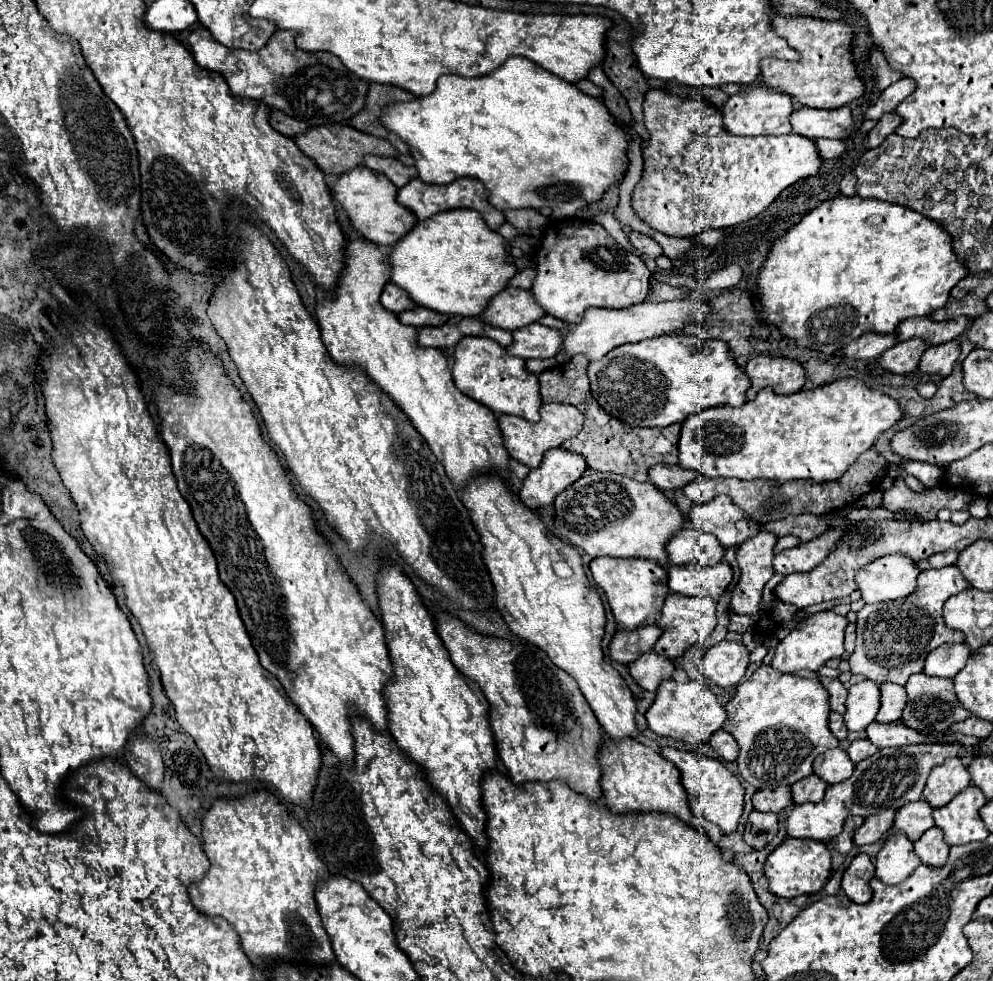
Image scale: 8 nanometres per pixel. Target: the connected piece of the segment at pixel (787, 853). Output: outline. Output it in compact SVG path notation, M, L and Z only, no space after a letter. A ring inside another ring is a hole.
M785 838L765 862L765 878L769 890L781 898L795 898L801 894L819 892L831 874L831 852L825 842L809 838Z

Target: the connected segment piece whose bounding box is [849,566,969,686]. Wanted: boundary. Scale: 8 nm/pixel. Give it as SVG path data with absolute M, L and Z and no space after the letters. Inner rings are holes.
M955 566L925 570L917 578L917 588L909 596L893 602L865 604L857 612L857 642L855 652L849 656L851 674L863 674L873 682L895 682L905 684L907 678L923 670L925 656L947 642L963 642L963 632L953 632L943 624L941 608L943 602L967 590L969 584Z

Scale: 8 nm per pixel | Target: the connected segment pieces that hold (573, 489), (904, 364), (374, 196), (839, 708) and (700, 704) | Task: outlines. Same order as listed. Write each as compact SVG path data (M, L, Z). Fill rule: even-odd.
M589 470L555 498L555 534L583 548L591 558L649 558L667 566L665 544L681 526L679 508L661 490L617 472Z
M919 338L905 340L901 344L895 344L885 354L881 354L879 364L895 374L909 374L917 368L921 354L927 350L927 344Z
M367 166L353 168L345 174L341 174L333 186L333 196L335 200L345 208L351 226L369 242L379 244L379 246L393 246L403 234L407 234L417 218L413 216L411 210L403 208L397 202L397 186L391 184L391 180L385 174L377 174L369 170Z
M805 672L803 676L807 676L807 678L815 678L815 680L819 680L819 682L825 686L825 690L829 692L829 706L831 706L831 710L833 710L833 712L839 712L839 714L843 714L843 712L845 712L845 698L847 698L847 690L845 690L845 686L843 686L837 678L819 676L817 672Z
M665 680L659 690L653 706L645 714L649 728L657 736L667 736L673 740L681 740L687 744L703 744L709 742L713 732L717 732L725 718L727 712L725 708L717 702L715 694L709 690L709 686L697 682L697 680L687 680L687 682L677 682L677 680Z

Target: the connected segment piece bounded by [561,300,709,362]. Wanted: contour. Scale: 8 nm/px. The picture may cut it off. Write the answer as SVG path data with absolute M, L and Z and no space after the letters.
M673 300L673 302L661 302L661 304L641 302L631 308L623 308L623 310L589 308L589 310L585 310L583 320L579 324L571 326L569 332L565 334L561 352L567 358L583 354L583 356L587 356L589 362L601 360L607 352L611 352L617 346L623 346L629 342L641 342L645 338L655 338L661 334L671 334L671 332L683 328L685 324L689 324L691 320L705 322L707 314L709 314L709 308L701 300Z

